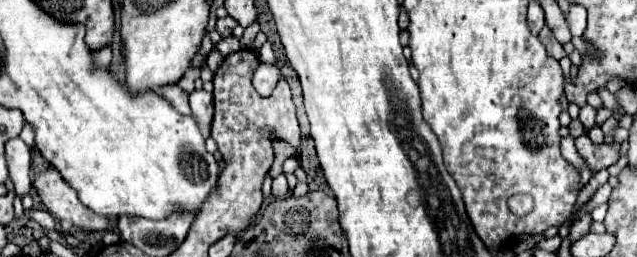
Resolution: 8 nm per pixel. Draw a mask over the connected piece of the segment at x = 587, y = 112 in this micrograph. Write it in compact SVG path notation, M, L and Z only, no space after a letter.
M585 105L585 107L581 109L581 113L579 113L579 121L583 123L585 133L589 133L589 129L595 127L595 113L597 113L597 111L595 111L591 105Z

